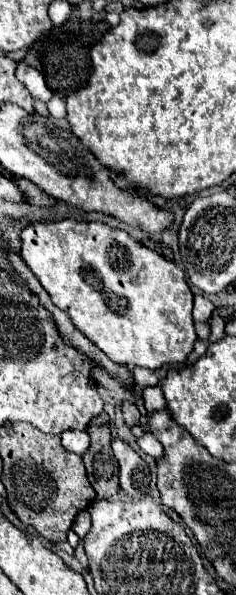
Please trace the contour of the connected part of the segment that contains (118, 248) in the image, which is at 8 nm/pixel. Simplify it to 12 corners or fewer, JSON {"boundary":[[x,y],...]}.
{"boundary":[[35,222],[23,262],[113,362],[197,340],[183,270],[103,222]]}

